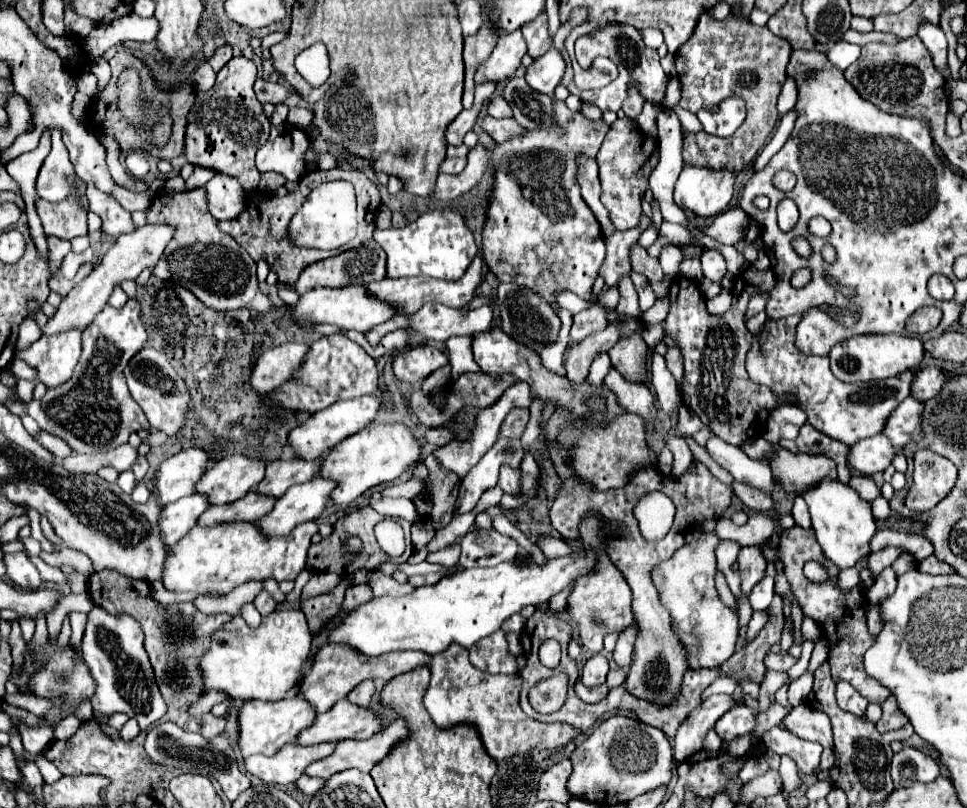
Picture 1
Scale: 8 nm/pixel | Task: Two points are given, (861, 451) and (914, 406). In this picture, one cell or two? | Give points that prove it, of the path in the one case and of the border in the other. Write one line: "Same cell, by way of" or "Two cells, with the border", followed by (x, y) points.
Two cells, with the border (883, 432), (885, 435), (887, 435), (887, 437), (889, 437), (890, 442), (893, 442), (893, 445), (896, 448), (898, 448), (898, 450)

